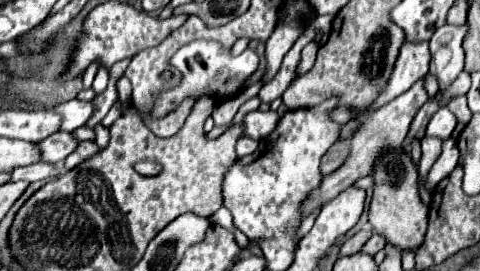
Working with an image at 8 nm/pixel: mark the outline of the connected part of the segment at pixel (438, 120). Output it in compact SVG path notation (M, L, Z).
M442 106L430 120L428 124L428 130L426 130L426 136L438 136L438 138L450 138L450 134L454 132L454 126L456 126L456 116L446 108Z

